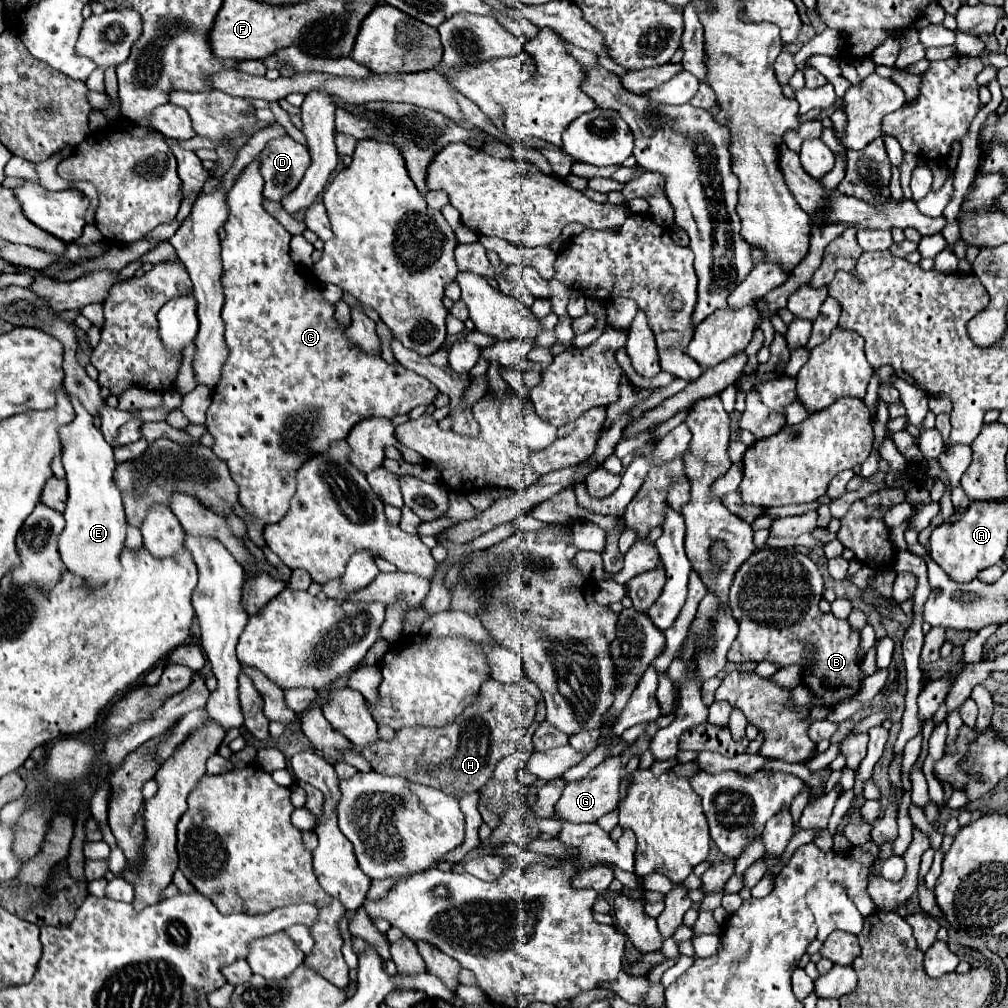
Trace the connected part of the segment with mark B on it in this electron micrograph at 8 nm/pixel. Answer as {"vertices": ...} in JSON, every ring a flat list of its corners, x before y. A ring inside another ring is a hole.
{"vertices":[[769,546,769,548,757,550,757,554,753,554,753,558,749,558,749,562,741,566,741,570,737,570,729,592,729,604,739,624,739,634,731,644,727,658,731,662,767,660,767,662,777,662,781,668,789,664,799,664,803,668,805,686,813,696,823,698,823,694,829,690,833,692,833,706,837,706,841,700,853,698,865,680,865,672,861,670,863,658,859,654,861,634,853,630,847,620,837,620,831,612,823,614,819,610,821,594,823,594,823,578,813,560,799,554,791,546,789,548],[807,646,813,646,813,652,809,652]]}

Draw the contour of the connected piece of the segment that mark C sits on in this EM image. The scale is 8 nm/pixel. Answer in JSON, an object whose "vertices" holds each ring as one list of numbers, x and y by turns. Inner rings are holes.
{"vertices":[[257,156,237,178,235,186,229,190,227,200,229,200,229,218,225,222,225,232,227,238,221,240,221,260,223,260,223,276,221,276,221,284,223,284,223,294,225,294,225,306,223,306,223,322,225,322,225,342,227,342,227,350,229,356,223,364,221,370,221,378,219,384,213,390,213,402,207,410,207,430,209,434,215,438,213,444,213,454,217,454,217,458,221,458,223,462,227,462,229,472,233,474,233,480,239,486,239,503,243,504,243,508,249,510,249,514,253,514,255,520,250,523,246,522,247,532,250,540,259,548,265,546,263,538,263,528,267,524,279,522,287,510,289,510,289,500,295,492,295,472,301,468,301,464,305,462,305,458,325,452,329,448,331,442,337,440,345,440,349,430,361,422,363,418,369,416,385,416,385,418,393,418,397,414,409,414,415,406,419,404,431,404,437,396,437,388,423,376,405,370,401,364,387,364,383,358,373,356,373,354,365,354,357,344,351,344,345,338,345,330,343,326,339,326,333,318,335,308,323,300,323,296,319,296,319,290,313,286,313,280,307,280,307,272,303,266,297,266,291,256,289,256,289,240,291,234,271,216,267,214,267,210,263,208,263,178,261,178,261,156]]}

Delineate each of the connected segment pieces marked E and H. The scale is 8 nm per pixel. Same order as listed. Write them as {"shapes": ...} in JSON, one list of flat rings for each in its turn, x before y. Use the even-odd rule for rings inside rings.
{"shapes":[[[75,406,75,420,69,426,61,428,61,440,63,440,63,466,67,472,67,484,69,484,69,500,65,508,65,530,59,536,59,552,65,562,65,566,85,578,91,586,101,586,107,580,117,578,121,566,119,566,119,554,125,546,125,512,121,494,117,490,117,484,113,482,113,472,117,468,113,448,105,442,103,434,93,426,93,416,81,406]],[[487,680,475,702,467,706,453,724,401,728,393,740,377,740,373,746,361,750,361,754,379,774,405,776,411,782,463,796,469,790,479,790,493,776,495,764,517,750,519,740,527,734,535,718,535,706,535,698,517,684]]]}

